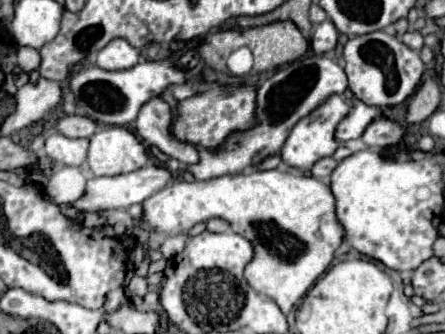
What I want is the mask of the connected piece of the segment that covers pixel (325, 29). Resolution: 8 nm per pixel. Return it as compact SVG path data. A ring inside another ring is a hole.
M326 19L326 21L322 21L320 25L314 27L312 41L310 41L314 53L326 55L326 53L330 53L336 47L336 43L338 43L338 31L336 31L332 21Z

